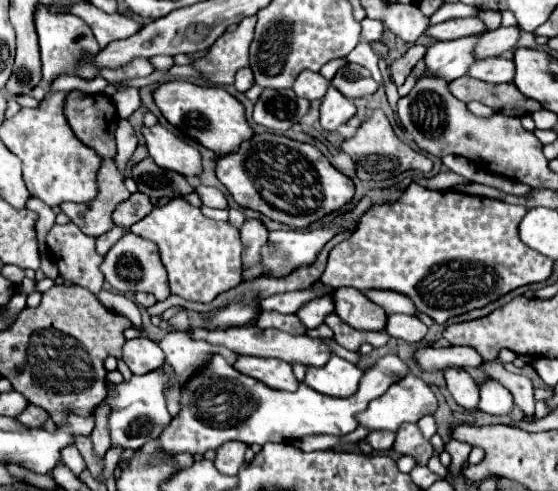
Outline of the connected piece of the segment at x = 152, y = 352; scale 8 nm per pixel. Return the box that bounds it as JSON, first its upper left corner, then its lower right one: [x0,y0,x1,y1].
[124,337,164,375]

